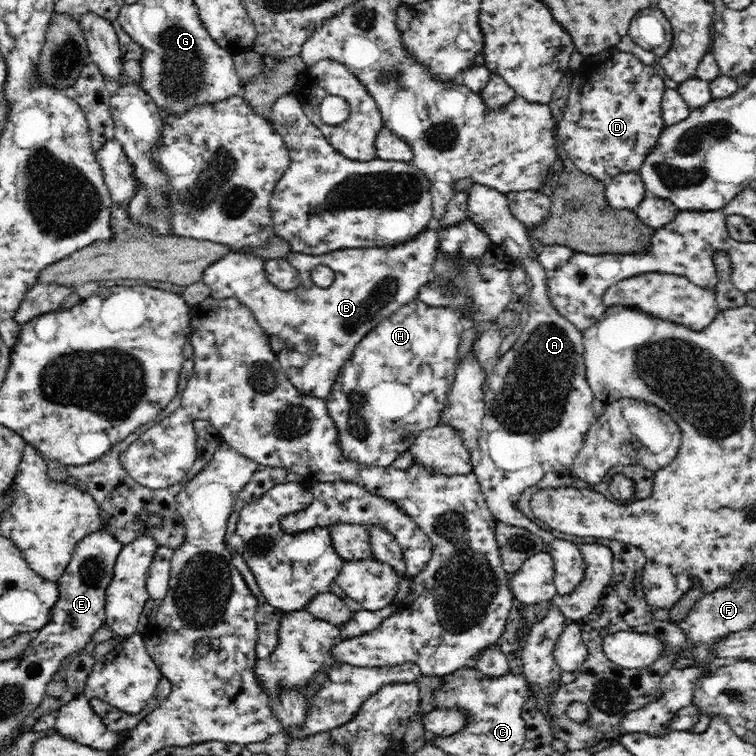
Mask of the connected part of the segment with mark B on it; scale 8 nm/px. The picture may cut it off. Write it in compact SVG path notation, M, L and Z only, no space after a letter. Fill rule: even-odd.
M434 223L422 235L405 243L394 246L370 248L346 248L323 255L309 255L294 251L286 254L286 260L298 269L301 275L300 284L294 290L280 290L268 282L264 272L264 259L246 252L224 255L222 259L212 263L203 274L202 281L211 288L213 299L236 297L247 306L256 317L261 330L268 336L275 334L284 340L284 348L277 352L277 359L284 368L288 380L308 396L323 397L330 394L341 369L350 360L354 347L384 318L398 311L400 307L416 300L420 288L430 281L432 264L439 252L439 231ZM318 264L329 266L335 274L333 283L325 288L316 288L310 272Z

